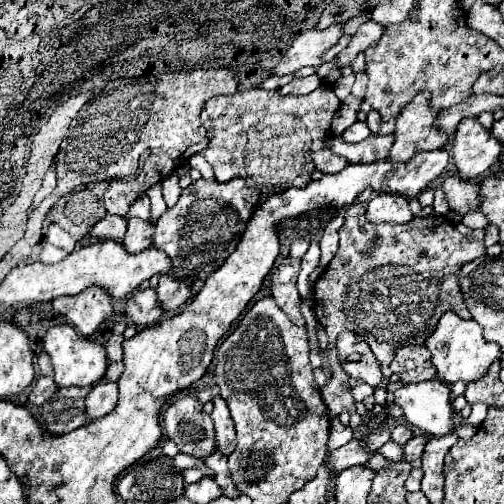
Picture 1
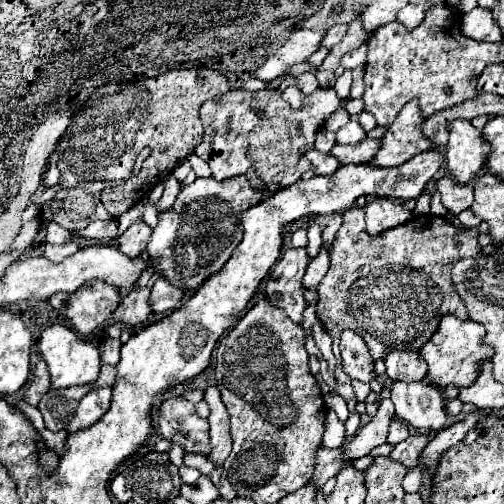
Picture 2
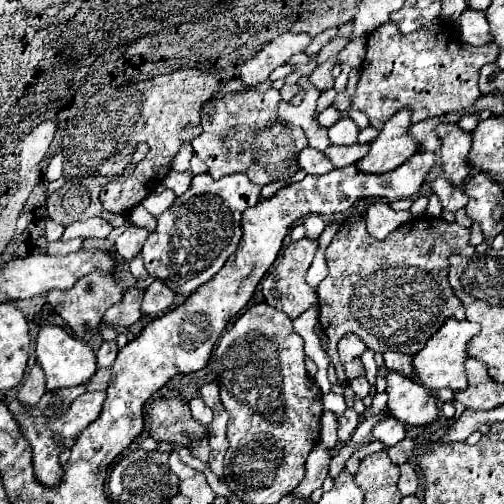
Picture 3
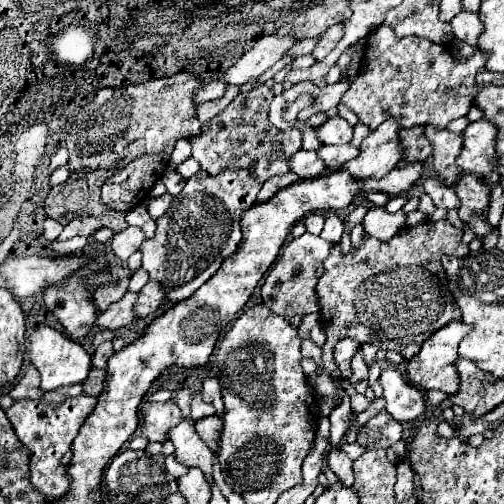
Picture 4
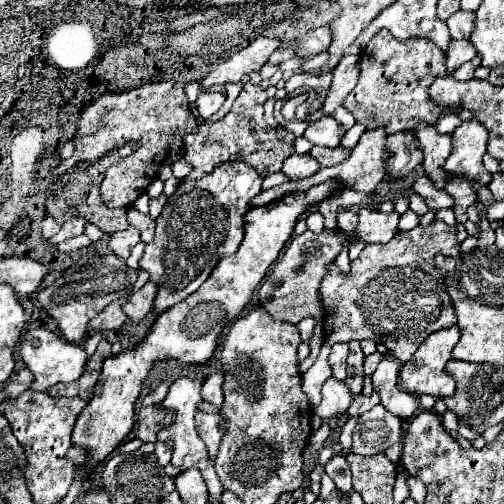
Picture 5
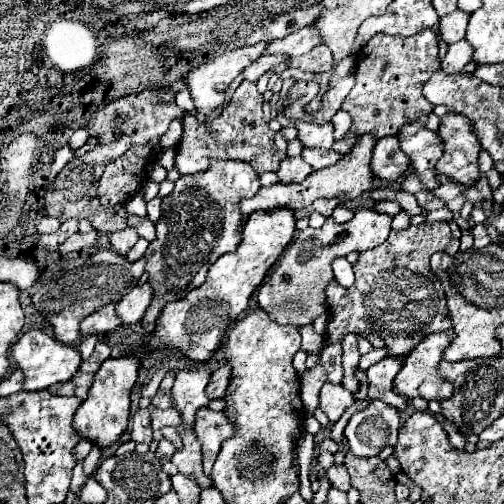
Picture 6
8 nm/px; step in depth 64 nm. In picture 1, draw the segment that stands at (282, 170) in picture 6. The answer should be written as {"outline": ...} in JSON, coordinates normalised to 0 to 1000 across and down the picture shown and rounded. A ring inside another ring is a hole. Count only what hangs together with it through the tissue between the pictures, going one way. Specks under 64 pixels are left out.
{"outline":[[[631,298],[631,302],[619,302],[615,306],[627,337],[643,341],[643,345],[663,345],[663,341],[675,341],[690,321],[687,317],[675,317],[675,310],[667,310],[659,298]]]}

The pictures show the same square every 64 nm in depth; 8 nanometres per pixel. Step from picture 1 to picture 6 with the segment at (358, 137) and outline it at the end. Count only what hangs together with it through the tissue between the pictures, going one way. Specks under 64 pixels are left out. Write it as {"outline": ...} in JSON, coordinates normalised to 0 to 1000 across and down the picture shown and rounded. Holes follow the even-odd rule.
{"outline":[[[587,242],[587,254],[591,254],[591,278],[599,282],[603,294],[647,294],[651,298],[663,286],[659,242],[651,242],[643,250]]]}

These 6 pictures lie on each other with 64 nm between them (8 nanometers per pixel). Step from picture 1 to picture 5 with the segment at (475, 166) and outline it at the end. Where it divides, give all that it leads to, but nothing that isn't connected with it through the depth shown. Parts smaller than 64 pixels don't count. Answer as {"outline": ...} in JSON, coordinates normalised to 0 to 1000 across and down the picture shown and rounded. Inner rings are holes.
{"outline":[[[833,242],[817,258],[829,294],[841,302],[837,333],[845,349],[857,357],[865,373],[881,373],[885,365],[885,341],[877,337],[881,317],[889,313],[889,302],[897,298],[897,274],[885,266],[869,266],[853,246]]]}

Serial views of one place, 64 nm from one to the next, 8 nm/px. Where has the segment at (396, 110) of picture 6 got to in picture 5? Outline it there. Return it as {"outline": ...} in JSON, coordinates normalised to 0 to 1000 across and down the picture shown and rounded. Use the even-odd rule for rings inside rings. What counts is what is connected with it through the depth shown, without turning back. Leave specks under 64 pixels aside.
{"outline":[[[750,63],[714,107],[714,159],[706,175],[687,190],[683,214],[726,258],[762,254],[770,266],[817,258],[829,242],[861,246],[877,222],[877,210],[849,198],[849,167],[865,151],[901,151],[905,159],[940,155],[940,139],[952,131],[952,115],[917,127],[905,143],[885,143],[881,103],[849,75],[786,79],[774,63]]]}

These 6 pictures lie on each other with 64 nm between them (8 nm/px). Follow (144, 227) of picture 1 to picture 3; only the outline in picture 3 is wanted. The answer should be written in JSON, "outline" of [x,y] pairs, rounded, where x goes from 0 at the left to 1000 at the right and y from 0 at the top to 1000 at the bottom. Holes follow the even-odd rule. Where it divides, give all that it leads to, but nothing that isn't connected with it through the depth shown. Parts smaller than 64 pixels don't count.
{"outline":[[[258,448],[246,464],[238,464],[230,472],[230,484],[226,484],[226,496],[234,508],[242,508],[246,516],[258,516],[262,508],[270,508],[278,496],[282,496],[282,484],[286,476],[294,472],[294,460],[278,448]]]}

